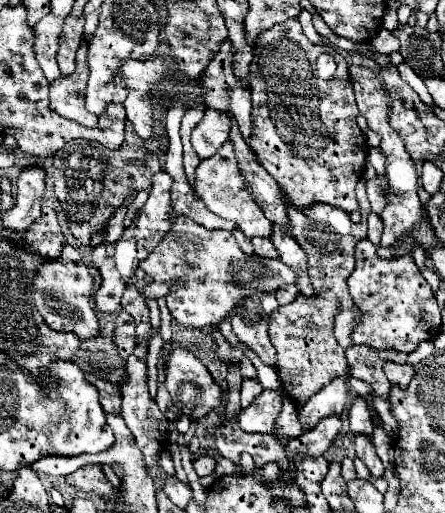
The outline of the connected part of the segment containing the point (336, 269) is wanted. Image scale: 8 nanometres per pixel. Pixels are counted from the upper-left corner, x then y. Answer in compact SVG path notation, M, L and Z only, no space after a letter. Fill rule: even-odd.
M360 178L358 186L356 186L356 200L360 204L360 214L362 214L362 222L354 223L350 220L350 216L344 212L344 210L334 210L334 206L326 206L326 204L314 204L314 206L306 206L306 208L296 208L288 196L284 194L284 202L286 202L286 212L288 212L288 218L290 218L290 224L292 224L292 236L294 240L300 244L300 248L306 252L308 256L308 276L312 280L312 286L316 288L316 292L320 292L322 288L330 288L338 294L340 302L342 302L342 310L340 314L354 314L354 322L336 322L334 326L334 334L336 334L336 340L342 348L348 348L352 346L352 330L354 326L358 324L360 320L360 312L358 312L358 306L354 306L354 300L350 298L350 292L348 292L348 286L346 286L346 280L348 276L352 274L354 270L354 246L356 242L364 240L367 237L368 226L367 218L368 214L372 212L370 208L370 202L366 198L366 188L364 188L364 178Z

